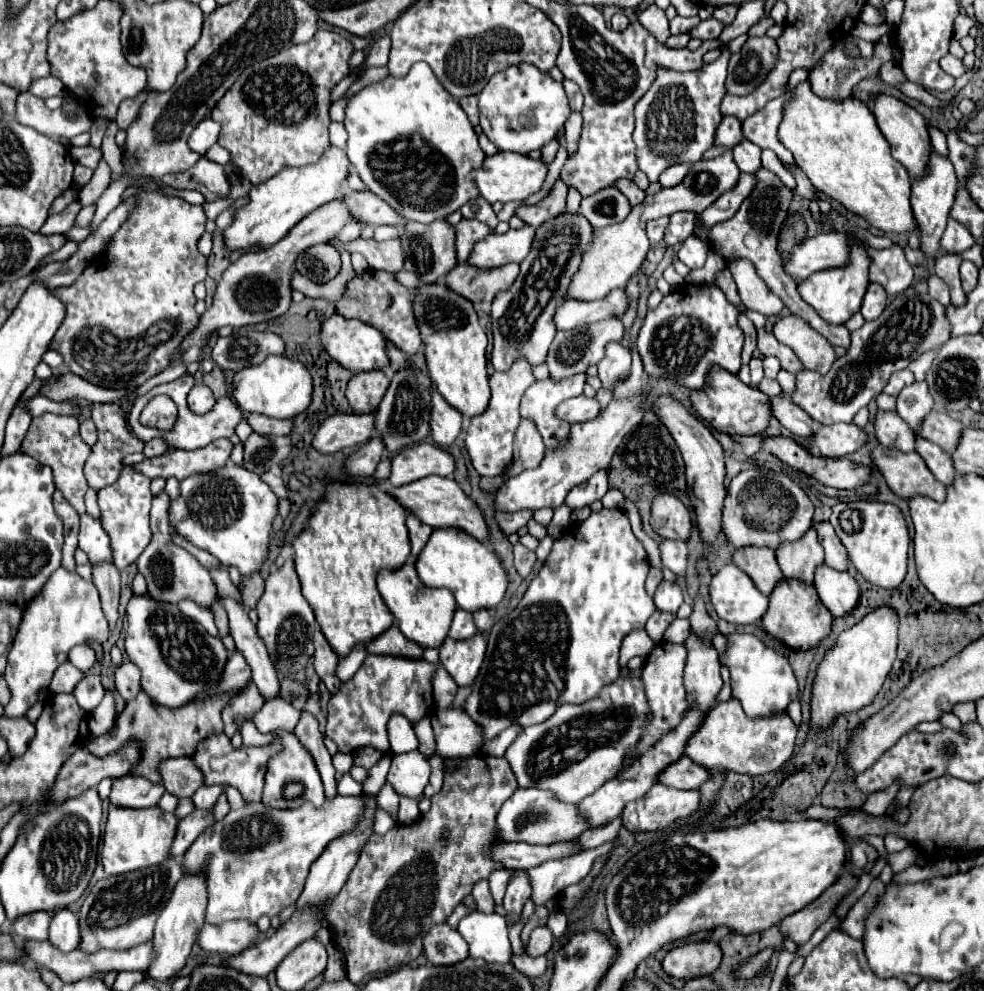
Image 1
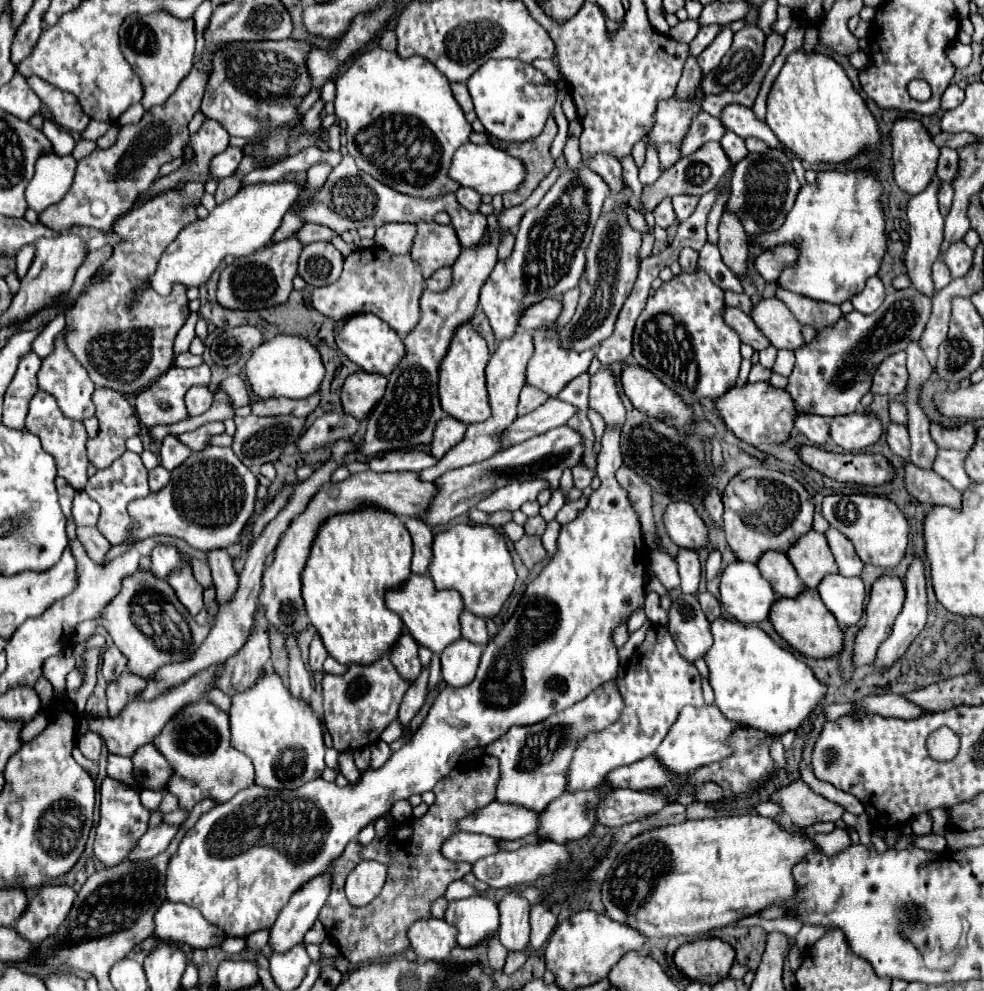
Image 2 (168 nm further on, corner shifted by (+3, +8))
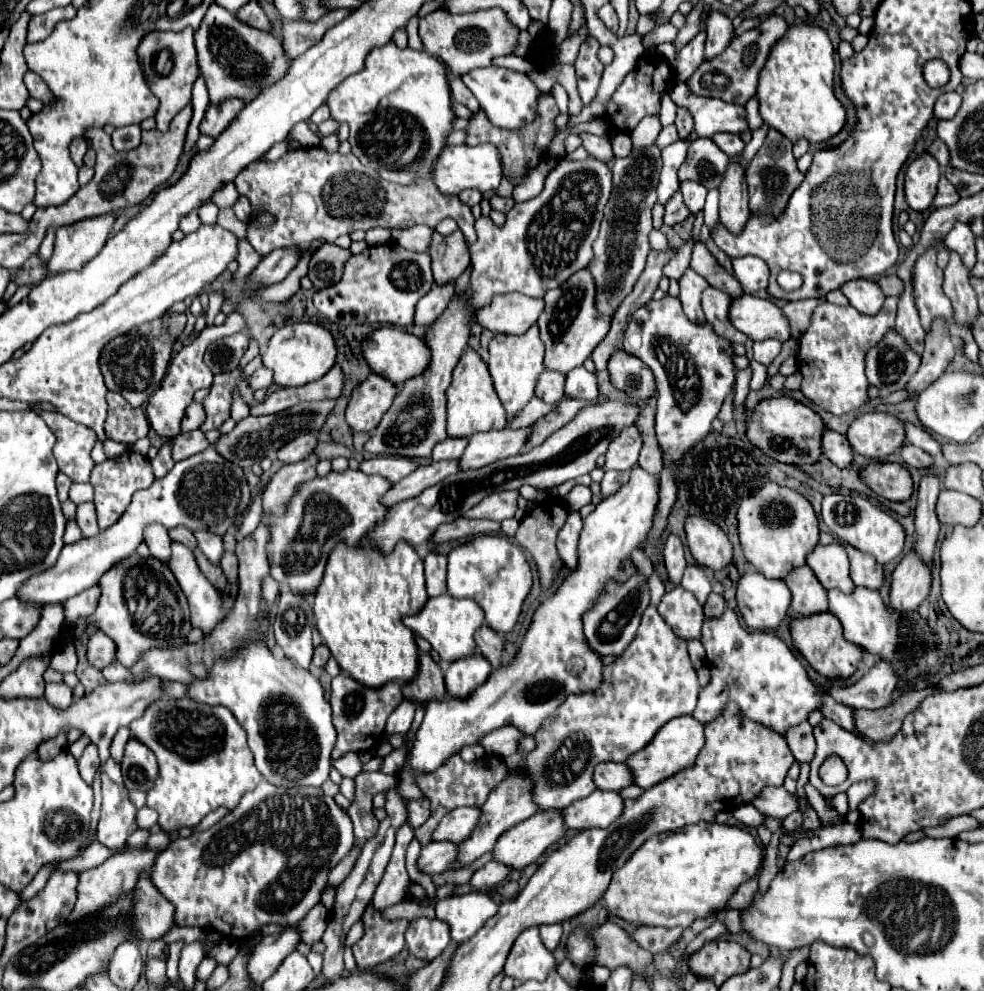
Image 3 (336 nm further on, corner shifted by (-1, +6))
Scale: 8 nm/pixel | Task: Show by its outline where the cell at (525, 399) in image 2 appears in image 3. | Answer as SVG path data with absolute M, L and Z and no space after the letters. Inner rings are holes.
M544 370L536 382L536 398L546 404L558 404L564 396L564 376Z

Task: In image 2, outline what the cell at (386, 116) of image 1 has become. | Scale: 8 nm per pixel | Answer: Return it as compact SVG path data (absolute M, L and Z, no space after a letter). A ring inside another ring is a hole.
M380 46L360 54L358 58L354 58L348 66L348 70L344 70L340 74L340 78L336 78L336 98L334 98L334 106L336 106L336 116L338 120L346 122L346 138L348 138L348 154L356 160L358 168L366 174L370 174L372 178L380 180L382 184L390 186L390 188L396 188L398 192L402 194L408 194L408 196L418 196L418 198L430 198L430 196L440 196L440 194L446 194L446 192L456 192L460 186L448 178L448 168L450 168L450 160L452 160L452 154L456 152L456 148L468 140L470 132L472 132L472 126L466 122L464 118L464 112L462 108L458 106L458 102L454 100L452 96L452 90L450 90L450 82L438 72L438 68L424 56L410 56L410 58L400 58L396 52L388 52Z

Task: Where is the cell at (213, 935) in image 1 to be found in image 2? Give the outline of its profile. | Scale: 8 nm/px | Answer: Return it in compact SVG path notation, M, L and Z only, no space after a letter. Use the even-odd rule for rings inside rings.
M164 902L156 910L154 936L166 942L182 942L192 948L210 948L224 940L224 932L208 924L196 908L174 902Z

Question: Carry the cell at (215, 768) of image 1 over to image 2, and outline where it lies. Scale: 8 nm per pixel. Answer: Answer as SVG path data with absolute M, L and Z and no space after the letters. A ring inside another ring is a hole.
M198 700L188 706L184 706L168 724L160 730L160 736L156 736L154 746L160 750L160 754L168 760L172 766L172 776L168 778L168 784L164 786L166 792L178 798L178 808L184 812L192 812L194 804L210 798L216 804L228 802L238 790L252 786L254 782L254 766L248 762L248 756L234 750L230 746L230 724L228 724L228 714L220 710L216 704Z

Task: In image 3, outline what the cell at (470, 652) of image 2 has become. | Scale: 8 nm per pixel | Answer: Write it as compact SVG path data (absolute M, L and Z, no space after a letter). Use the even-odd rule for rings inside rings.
M480 652L464 656L456 662L450 662L444 676L446 690L448 694L456 694L458 698L464 698L464 694L470 694L476 686L484 684L490 672L492 672L492 664Z

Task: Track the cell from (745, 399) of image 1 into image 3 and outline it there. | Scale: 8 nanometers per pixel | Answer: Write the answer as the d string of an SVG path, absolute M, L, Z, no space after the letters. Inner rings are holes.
M780 394L780 396L772 396L772 398L764 398L756 404L756 408L750 414L750 420L746 422L746 438L760 448L764 454L768 454L770 458L784 462L784 464L794 464L794 466L802 466L802 464L814 464L818 460L818 456L822 454L820 448L820 438L824 432L824 424L820 420L820 416L804 406L802 402Z

